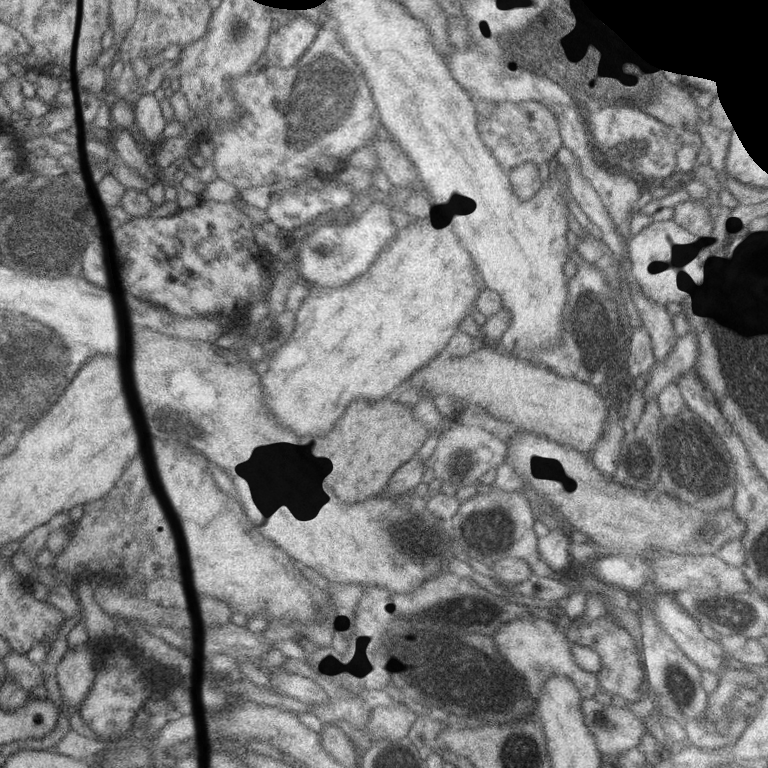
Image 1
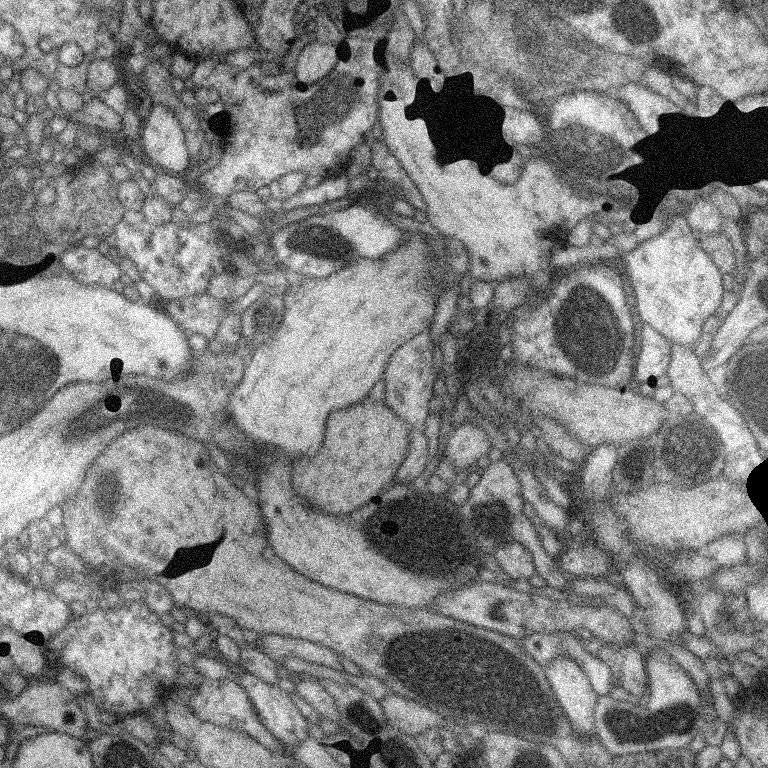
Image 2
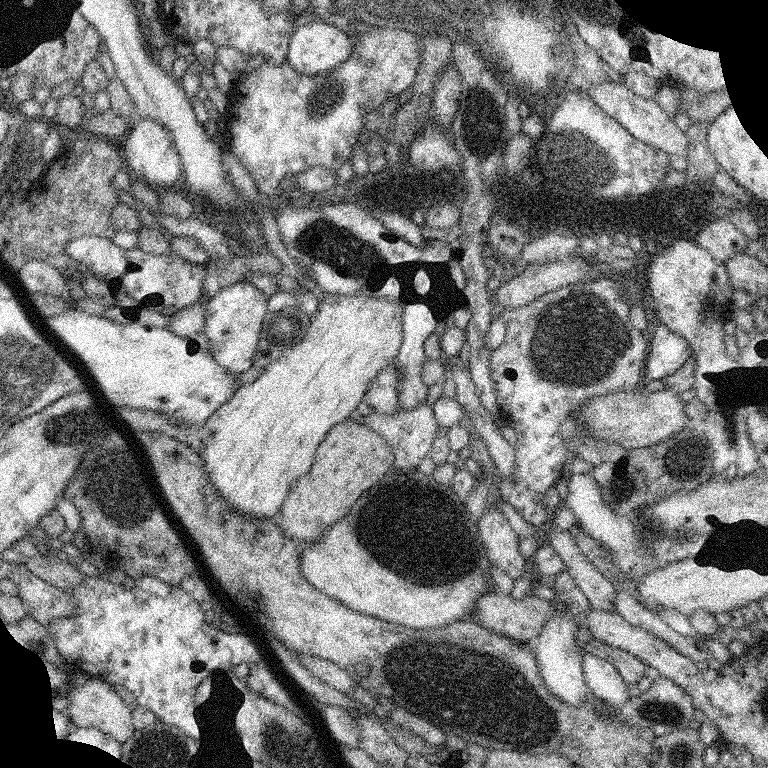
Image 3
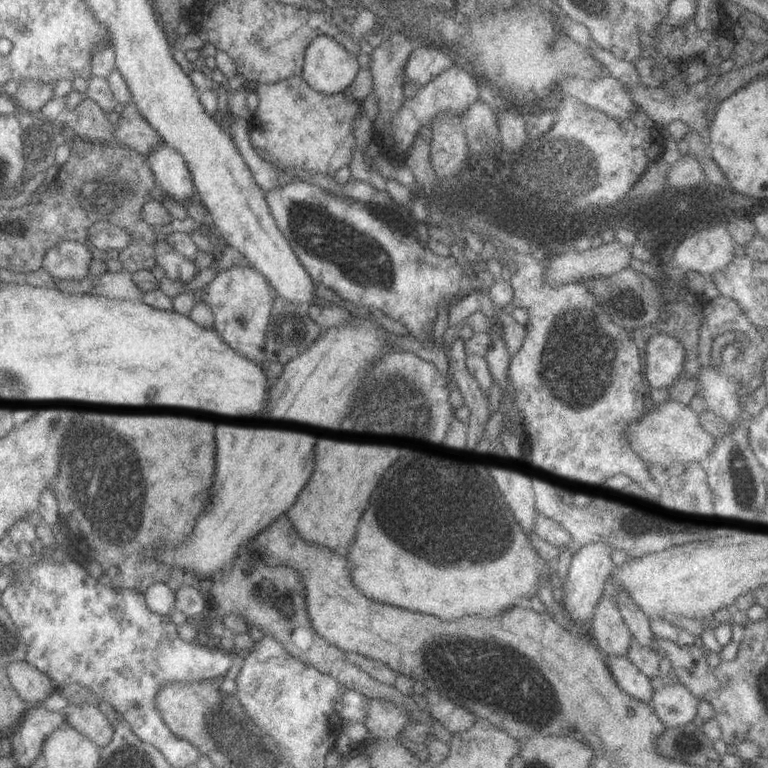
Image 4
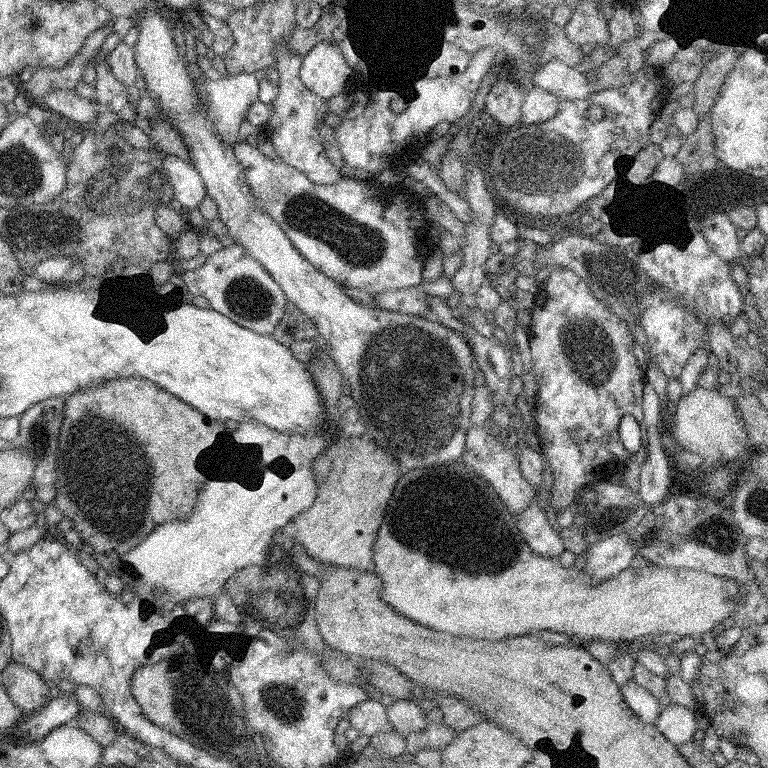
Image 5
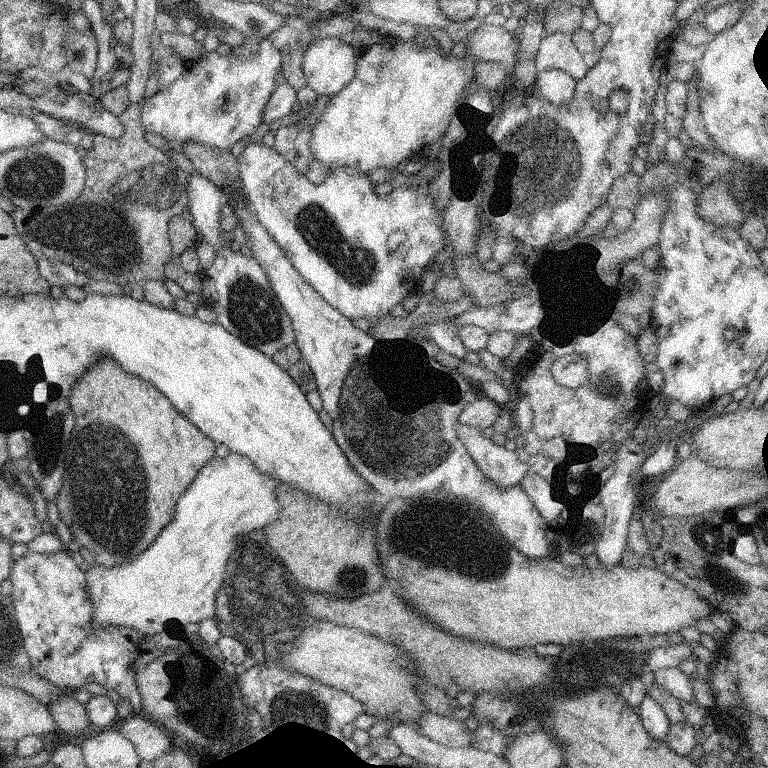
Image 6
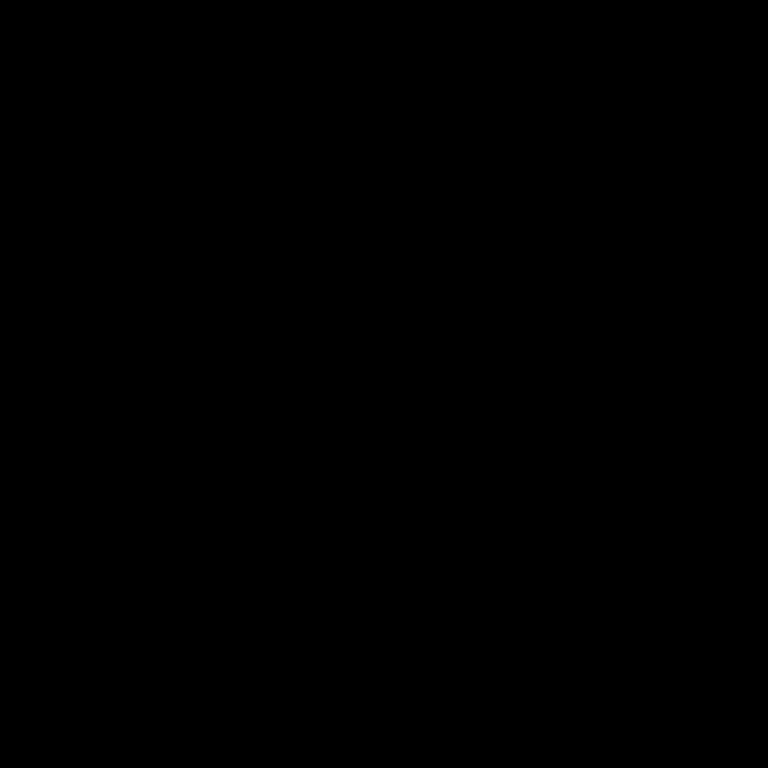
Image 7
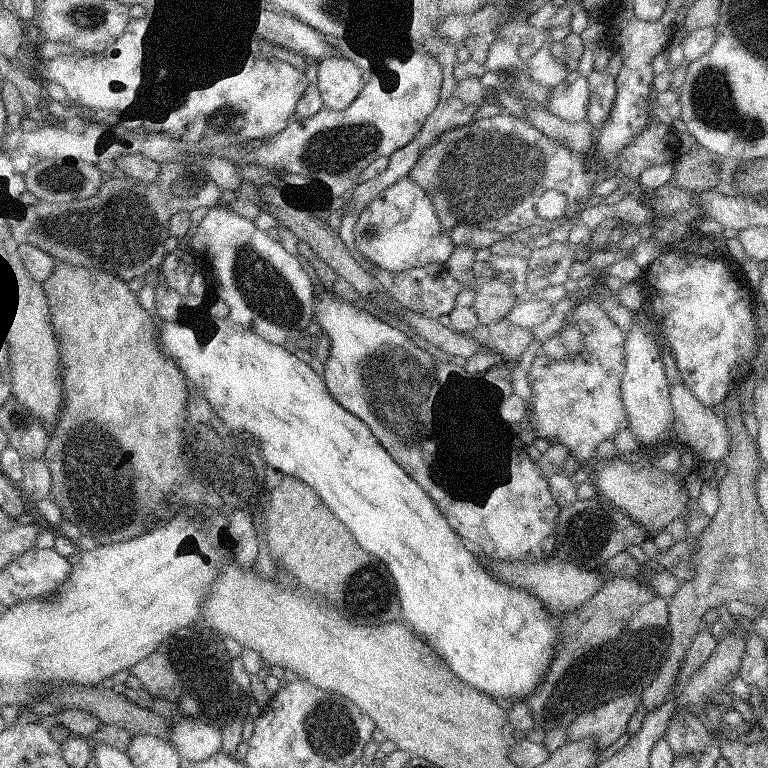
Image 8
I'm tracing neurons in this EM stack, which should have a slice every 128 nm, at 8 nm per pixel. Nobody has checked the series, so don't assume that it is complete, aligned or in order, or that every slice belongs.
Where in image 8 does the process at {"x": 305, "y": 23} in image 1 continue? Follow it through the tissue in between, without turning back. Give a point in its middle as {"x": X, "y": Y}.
{"x": 339, "y": 82}

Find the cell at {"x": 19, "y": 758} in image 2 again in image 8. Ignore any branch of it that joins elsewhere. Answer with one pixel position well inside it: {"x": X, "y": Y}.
{"x": 156, "y": 759}

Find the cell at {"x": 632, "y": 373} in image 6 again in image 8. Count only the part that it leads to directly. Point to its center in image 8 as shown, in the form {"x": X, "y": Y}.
{"x": 576, "y": 405}

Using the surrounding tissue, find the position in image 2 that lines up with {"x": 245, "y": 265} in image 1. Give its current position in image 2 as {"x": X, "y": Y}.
{"x": 243, "y": 261}

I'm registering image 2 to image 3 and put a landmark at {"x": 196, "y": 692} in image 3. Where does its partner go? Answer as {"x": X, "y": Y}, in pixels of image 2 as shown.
{"x": 162, "y": 707}

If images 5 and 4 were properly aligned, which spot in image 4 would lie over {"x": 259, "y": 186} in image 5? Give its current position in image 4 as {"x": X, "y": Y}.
{"x": 262, "y": 190}

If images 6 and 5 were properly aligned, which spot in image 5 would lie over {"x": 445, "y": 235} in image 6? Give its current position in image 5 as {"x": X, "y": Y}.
{"x": 448, "y": 215}

